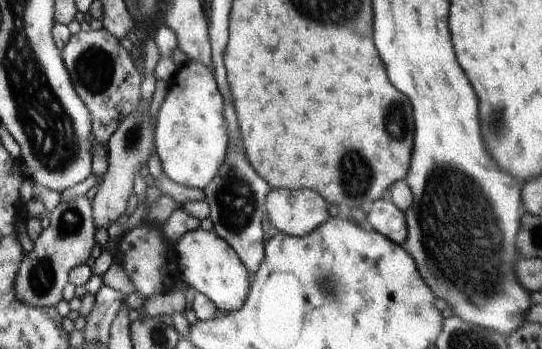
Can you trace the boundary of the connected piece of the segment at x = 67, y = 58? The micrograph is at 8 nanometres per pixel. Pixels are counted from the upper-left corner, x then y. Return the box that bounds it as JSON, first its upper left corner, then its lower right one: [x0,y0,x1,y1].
[62,29,142,144]

